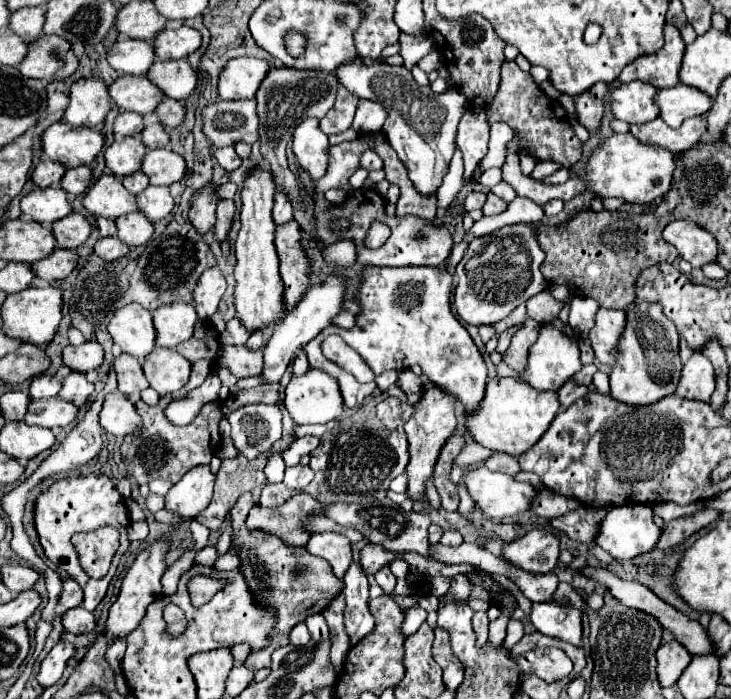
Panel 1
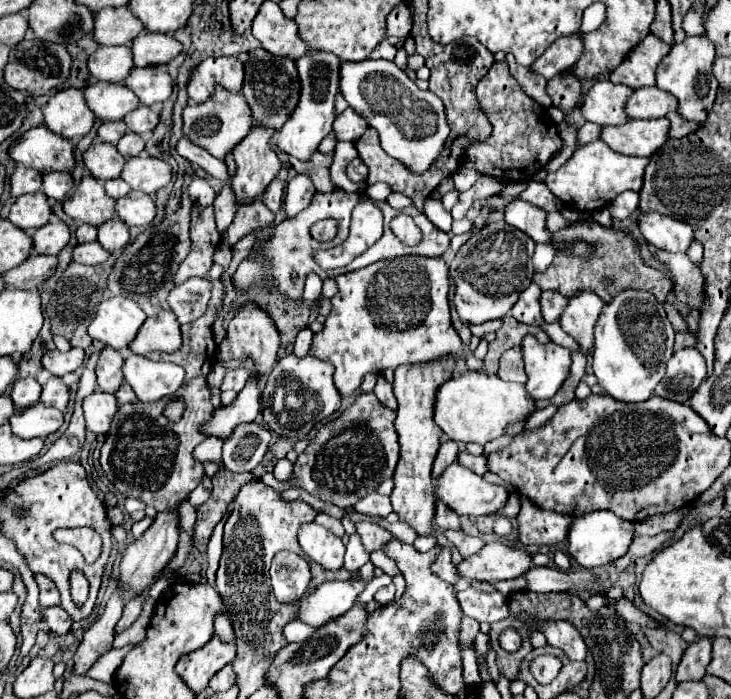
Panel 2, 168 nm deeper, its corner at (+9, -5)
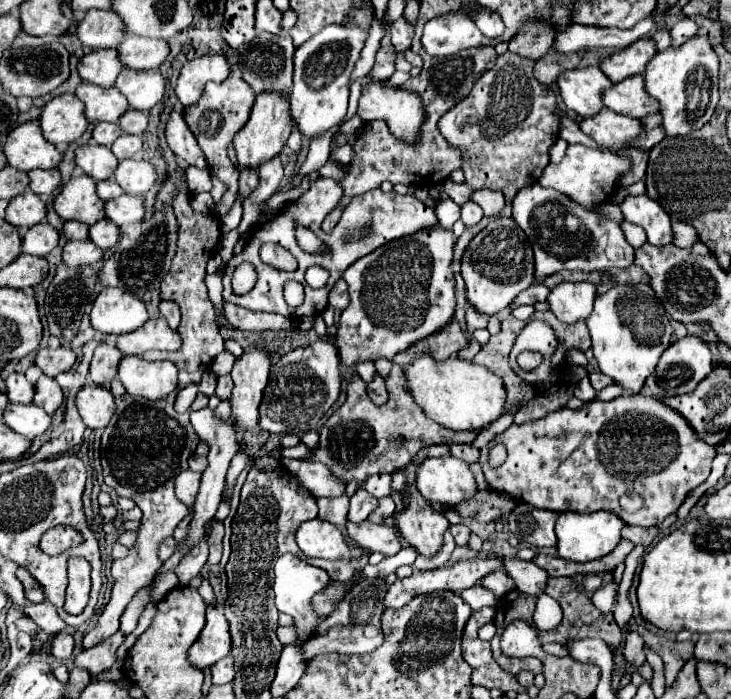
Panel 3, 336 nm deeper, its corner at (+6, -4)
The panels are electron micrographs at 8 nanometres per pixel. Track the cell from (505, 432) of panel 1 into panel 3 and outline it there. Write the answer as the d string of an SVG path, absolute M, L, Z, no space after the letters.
M421 355L403 369L403 375L407 381L407 391L415 399L415 403L425 411L429 419L447 429L481 429L489 427L503 415L503 381L497 379L497 375L493 375L489 369L475 365L473 361L459 357L437 361L431 355Z

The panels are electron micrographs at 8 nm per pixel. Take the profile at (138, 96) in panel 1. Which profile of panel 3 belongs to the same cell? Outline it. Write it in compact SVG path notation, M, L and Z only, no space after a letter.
M81 83L75 95L85 105L85 117L91 123L99 121L119 121L119 117L127 111L127 99L115 87L97 87L93 83Z

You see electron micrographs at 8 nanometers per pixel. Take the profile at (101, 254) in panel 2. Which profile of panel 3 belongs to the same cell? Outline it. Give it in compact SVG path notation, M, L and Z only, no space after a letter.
M89 239L85 241L67 241L63 247L63 263L69 267L81 267L81 265L93 265L103 257L103 251L99 247L93 247Z

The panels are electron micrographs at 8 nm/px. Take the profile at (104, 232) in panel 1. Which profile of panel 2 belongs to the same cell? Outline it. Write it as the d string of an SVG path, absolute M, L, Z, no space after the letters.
M80 224L76 230L76 238L78 238L78 242L94 242L98 238L98 228L94 228L90 224Z

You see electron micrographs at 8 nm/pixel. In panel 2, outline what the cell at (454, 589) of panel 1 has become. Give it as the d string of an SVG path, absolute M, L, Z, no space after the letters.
M442 548L442 552L438 554L436 562L432 564L432 572L434 572L438 578L442 578L442 580L446 580L446 582L450 582L450 584L456 584L456 582L460 580L456 568L452 566L450 550L448 550L448 548Z

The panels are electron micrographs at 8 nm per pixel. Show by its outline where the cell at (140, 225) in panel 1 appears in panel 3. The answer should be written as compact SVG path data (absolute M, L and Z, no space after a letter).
M101 219L101 221L97 221L95 225L89 227L89 239L99 249L107 251L107 249L111 249L117 243L117 239L119 239L119 227L113 221L109 221L109 219Z

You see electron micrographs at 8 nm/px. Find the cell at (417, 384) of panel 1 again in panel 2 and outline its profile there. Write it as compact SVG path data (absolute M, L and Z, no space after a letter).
M382 376L378 378L376 388L374 388L374 394L378 396L378 400L380 400L384 406L388 406L388 408L392 408L392 410L398 408L398 402L396 402L394 390L392 390L392 384L386 382L386 378L382 378Z

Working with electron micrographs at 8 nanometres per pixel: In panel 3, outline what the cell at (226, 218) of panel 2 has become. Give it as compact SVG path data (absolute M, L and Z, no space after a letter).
M229 75L223 83L207 83L199 101L191 107L185 107L185 121L187 121L189 129L193 131L199 147L205 153L209 173L229 187L221 199L221 203L215 205L215 213L219 217L227 215L227 211L231 209L235 195L237 195L237 179L239 179L239 169L227 157L227 145L233 141L233 135L247 123L249 111L253 107L253 99L255 99L253 89L241 77Z

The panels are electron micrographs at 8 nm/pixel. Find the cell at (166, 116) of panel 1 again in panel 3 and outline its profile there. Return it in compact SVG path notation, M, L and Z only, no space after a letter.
M127 109L125 115L121 115L121 119L119 119L119 127L125 133L141 135L147 129L147 115L137 109Z

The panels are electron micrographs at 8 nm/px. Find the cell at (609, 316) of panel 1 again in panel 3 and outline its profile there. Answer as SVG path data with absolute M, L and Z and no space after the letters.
M589 281L581 283L559 283L547 295L549 309L563 323L575 323L579 319L587 319L593 311L595 301L595 285Z

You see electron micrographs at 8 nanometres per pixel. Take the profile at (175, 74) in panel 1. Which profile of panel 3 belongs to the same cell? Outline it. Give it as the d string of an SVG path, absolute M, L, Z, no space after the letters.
M123 69L115 81L115 87L127 97L129 107L143 113L149 113L149 109L153 109L165 95L165 79L157 69Z

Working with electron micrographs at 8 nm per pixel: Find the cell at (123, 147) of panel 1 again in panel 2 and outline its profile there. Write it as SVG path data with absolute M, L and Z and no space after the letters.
M96 142L84 152L86 168L92 172L98 180L114 180L120 176L126 158L118 152L114 144Z

